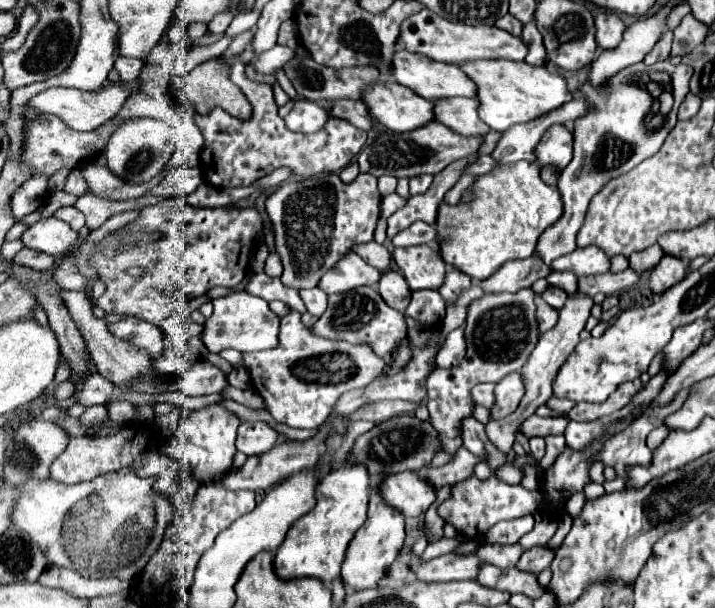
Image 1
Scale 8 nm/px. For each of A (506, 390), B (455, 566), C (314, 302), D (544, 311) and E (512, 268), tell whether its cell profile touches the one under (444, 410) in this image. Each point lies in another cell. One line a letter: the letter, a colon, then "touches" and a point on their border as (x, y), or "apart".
A: touches (506, 375)
B: apart
C: apart
D: touches (535, 316)
E: touches (507, 292)

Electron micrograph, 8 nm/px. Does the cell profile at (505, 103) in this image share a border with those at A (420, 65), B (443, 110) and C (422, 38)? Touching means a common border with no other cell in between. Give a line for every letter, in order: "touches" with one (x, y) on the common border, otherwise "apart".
A: touches (470, 78)
B: touches (480, 116)
C: touches (491, 59)

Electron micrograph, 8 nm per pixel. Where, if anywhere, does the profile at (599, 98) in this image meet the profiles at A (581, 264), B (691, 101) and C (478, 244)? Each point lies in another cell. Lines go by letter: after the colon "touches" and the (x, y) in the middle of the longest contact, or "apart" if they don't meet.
A: touches (562, 255)
B: touches (681, 104)
C: touches (554, 223)

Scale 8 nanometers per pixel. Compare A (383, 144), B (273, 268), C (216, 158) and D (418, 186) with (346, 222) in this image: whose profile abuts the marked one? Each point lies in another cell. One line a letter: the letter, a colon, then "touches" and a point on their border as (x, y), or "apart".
A: touches (369, 173)
B: touches (281, 262)
C: touches (315, 175)
D: apart

